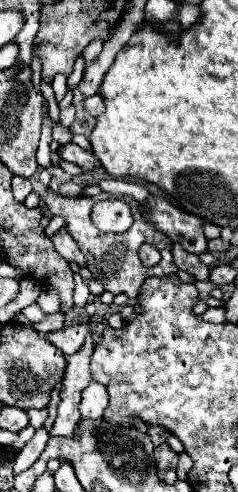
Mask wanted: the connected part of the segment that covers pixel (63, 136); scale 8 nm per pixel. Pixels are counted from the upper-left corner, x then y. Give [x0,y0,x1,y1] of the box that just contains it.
[53,123,71,145]

